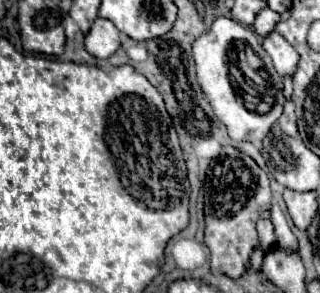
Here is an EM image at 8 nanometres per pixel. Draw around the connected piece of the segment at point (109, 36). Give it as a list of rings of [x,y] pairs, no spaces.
[[[96,17],[88,35],[84,37],[84,47],[90,55],[98,59],[108,59],[120,47],[120,33],[116,25],[108,19]]]

